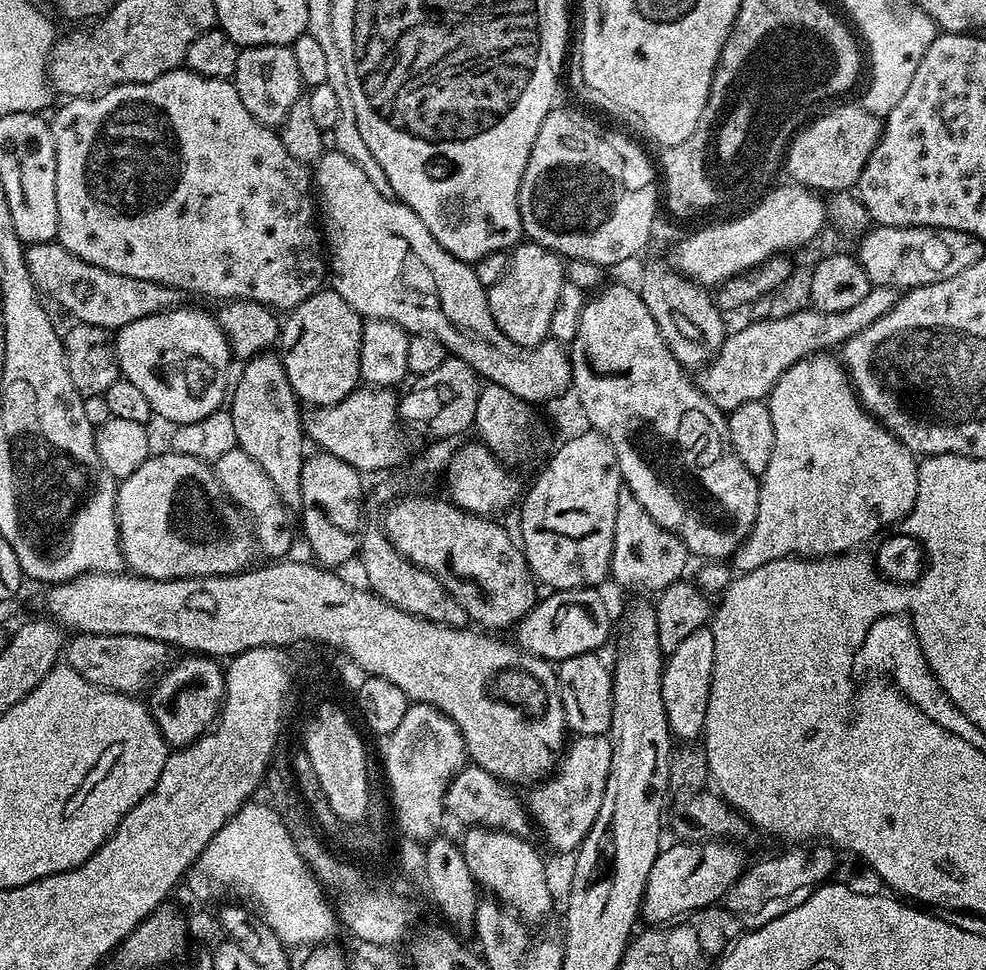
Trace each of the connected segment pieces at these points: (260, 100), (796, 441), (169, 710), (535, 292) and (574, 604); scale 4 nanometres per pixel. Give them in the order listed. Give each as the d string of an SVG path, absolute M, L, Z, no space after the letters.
M263 44L257 48L240 48L234 83L242 106L254 114L261 124L279 126L290 106L301 97L302 85L298 66L294 63L291 47L283 44Z
M817 354L799 360L790 366L778 378L778 382L768 393L766 403L770 416L774 422L774 450L770 456L770 466L766 466L764 475L759 477L760 493L758 494L758 514L754 518L754 526L744 543L732 553L730 564L733 569L749 572L771 560L785 558L823 558L829 554L843 554L849 550L859 549L879 530L883 524L892 524L903 521L909 512L916 506L916 491L918 490L917 457L900 441L894 433L889 432L860 401L855 387L846 371L845 365L839 359L835 360L832 354Z
M199 654L185 655L185 660L180 660L160 681L152 692L152 697L146 700L147 711L152 713L157 727L164 736L165 741L172 746L187 746L194 740L199 740L205 732L213 727L218 713L224 703L224 672L215 659L211 656Z
M521 242L511 249L508 269L487 289L492 316L514 342L533 348L549 339L552 319L560 304L560 291L566 288L566 264L556 253L540 244Z
M589 586L578 589L559 589L550 597L537 601L535 607L517 621L514 637L517 647L549 662L559 662L578 654L596 652L610 634L610 612L599 593Z

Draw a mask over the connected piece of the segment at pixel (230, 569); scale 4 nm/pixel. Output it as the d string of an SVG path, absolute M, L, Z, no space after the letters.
M165 450L161 456L149 455L148 460L134 470L134 474L119 481L116 490L116 529L120 532L120 553L124 555L125 565L135 575L148 576L152 580L230 576L253 563L253 533L241 509L222 491L215 471L203 460L171 450Z

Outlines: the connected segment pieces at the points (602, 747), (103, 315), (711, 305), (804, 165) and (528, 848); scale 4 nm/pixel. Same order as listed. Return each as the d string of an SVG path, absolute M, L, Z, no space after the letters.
M607 735L576 736L567 745L552 780L552 797L544 808L540 824L548 840L560 852L575 853L584 836L598 818L598 806L602 806L602 794L606 794L606 778L610 774L612 742Z
M59 242L29 244L24 257L30 270L30 278L36 284L37 289L45 297L48 295L50 299L57 300L73 316L73 321L82 324L89 324L105 330L119 330L125 328L130 322L138 322L138 318L146 318L159 312L169 311L177 307L182 300L181 293L170 286L162 286L158 282L150 282L142 278L130 278L126 274L114 274L110 270L99 268L74 254L70 254Z
M672 268L650 269L638 283L638 291L676 361L681 366L703 366L720 351L724 341L726 327L720 317L722 312L705 285Z
M860 104L840 106L819 116L802 127L789 144L785 173L788 172L793 183L816 192L849 191L859 183L865 162L880 141L883 121Z
M469 827L462 839L466 866L470 866L470 874L477 885L488 892L493 892L501 905L507 906L521 921L540 920L552 908L552 892L548 889L548 872L544 869L544 860L536 853L536 848L523 836L508 832L496 831L495 828Z

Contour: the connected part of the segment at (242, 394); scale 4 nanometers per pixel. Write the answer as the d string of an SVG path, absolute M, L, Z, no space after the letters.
M279 355L254 356L243 367L236 380L236 389L230 392L236 447L258 462L258 466L266 472L266 478L273 483L281 503L285 506L295 505L300 498L300 479L306 459L301 405L286 378L286 370Z

